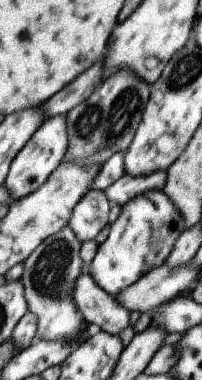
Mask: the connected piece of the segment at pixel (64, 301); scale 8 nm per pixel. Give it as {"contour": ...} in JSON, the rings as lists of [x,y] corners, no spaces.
{"contour":[[[65,225],[55,234],[47,236],[22,262],[22,273],[17,280],[23,287],[26,307],[36,316],[35,340],[76,339],[85,323],[71,300],[74,280],[82,272],[82,260],[78,253],[80,243],[72,228]]]}

